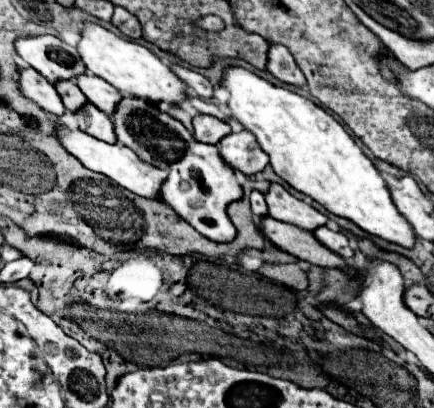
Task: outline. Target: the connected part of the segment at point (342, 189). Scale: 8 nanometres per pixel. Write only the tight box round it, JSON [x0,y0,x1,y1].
[221,66,415,248]

